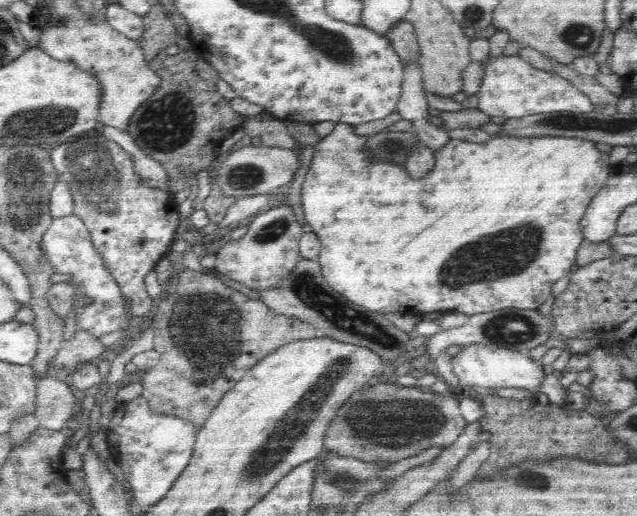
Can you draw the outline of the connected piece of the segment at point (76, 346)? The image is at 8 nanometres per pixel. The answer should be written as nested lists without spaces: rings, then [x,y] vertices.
[[[76,329],[75,334],[68,340],[63,340],[56,357],[48,365],[48,377],[62,381],[72,374],[76,364],[80,362],[96,362],[106,356],[108,348],[100,338],[84,329]]]

